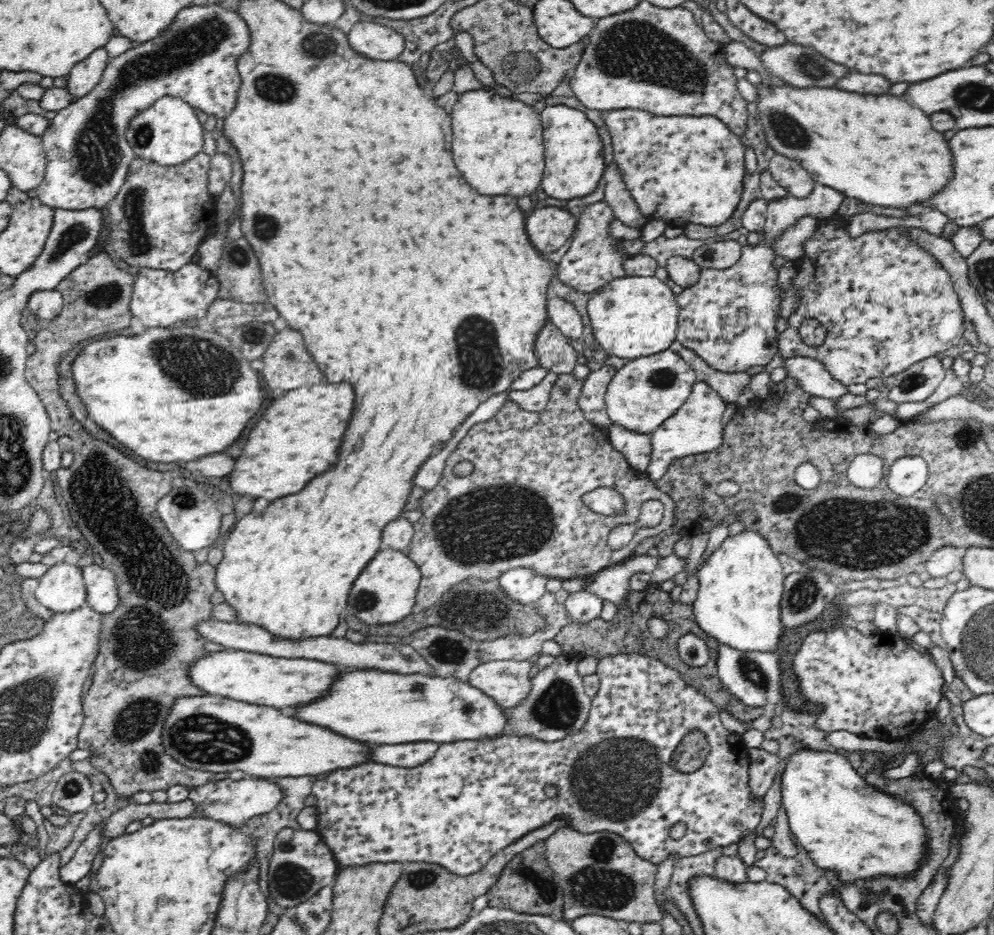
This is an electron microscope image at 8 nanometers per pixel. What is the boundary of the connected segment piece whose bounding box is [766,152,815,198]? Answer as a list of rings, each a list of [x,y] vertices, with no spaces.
[[[776,152],[770,159],[766,172],[796,198],[807,197],[814,190],[815,180],[808,169],[782,153]]]

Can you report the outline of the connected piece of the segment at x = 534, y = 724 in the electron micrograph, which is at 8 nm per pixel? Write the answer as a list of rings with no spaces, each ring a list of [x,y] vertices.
[[[563,655],[556,657],[551,666],[544,668],[534,677],[534,690],[532,696],[527,702],[520,704],[519,707],[508,709],[512,717],[512,728],[516,730],[516,736],[535,738],[544,742],[558,742],[564,740],[568,734],[578,732],[586,726],[586,722],[590,720],[590,712],[592,712],[592,698],[586,694],[583,685],[583,677],[578,675],[577,658],[573,656]]]

